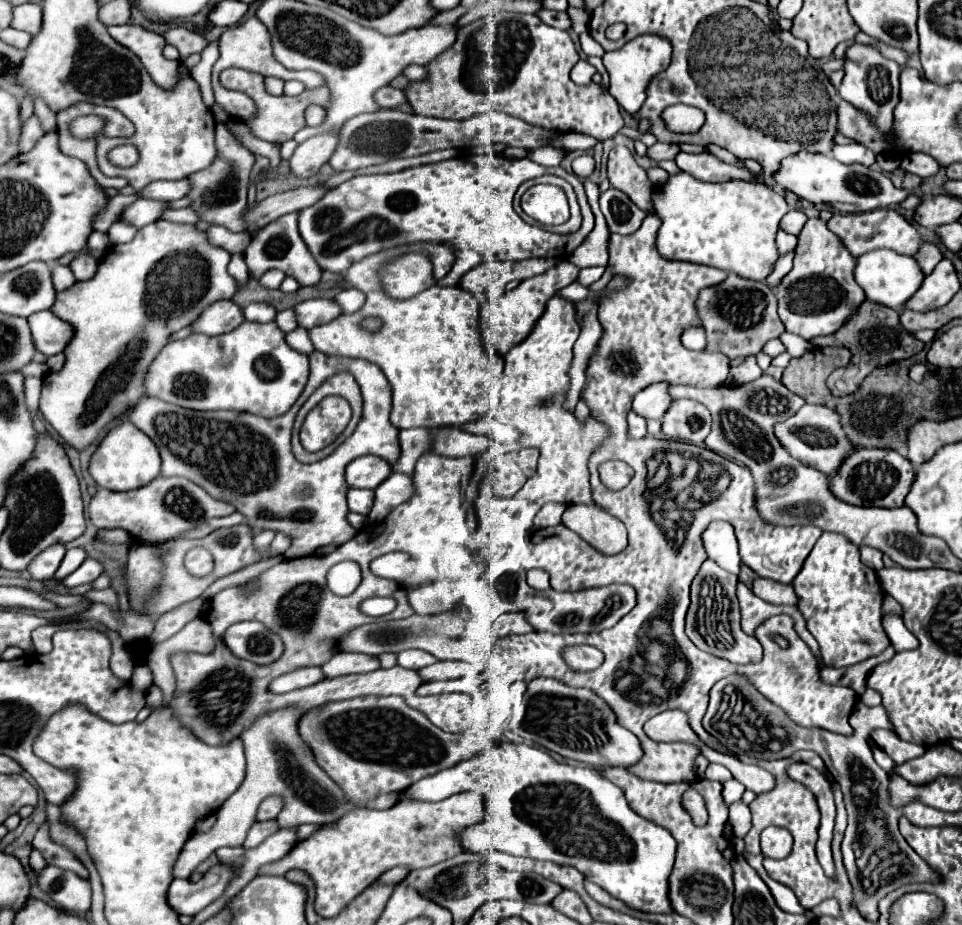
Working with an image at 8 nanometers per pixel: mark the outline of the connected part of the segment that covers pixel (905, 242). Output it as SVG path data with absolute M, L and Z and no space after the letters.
M872 210L872 212L864 212L864 214L834 214L828 220L828 228L836 236L840 236L842 244L848 248L848 252L854 258L862 256L864 252L876 250L876 248L888 248L898 254L912 256L920 248L920 236L918 236L916 228L894 210Z

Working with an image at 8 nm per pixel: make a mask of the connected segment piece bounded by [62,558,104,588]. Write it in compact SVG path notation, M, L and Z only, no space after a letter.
M86 558L82 562L82 566L78 570L74 570L70 576L66 576L62 582L66 584L66 588L72 588L72 586L80 586L80 584L88 584L88 582L94 582L104 570L104 564L100 560L94 560L94 558Z

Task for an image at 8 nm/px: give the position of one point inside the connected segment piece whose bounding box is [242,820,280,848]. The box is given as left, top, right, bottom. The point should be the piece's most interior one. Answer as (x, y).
(260, 831)

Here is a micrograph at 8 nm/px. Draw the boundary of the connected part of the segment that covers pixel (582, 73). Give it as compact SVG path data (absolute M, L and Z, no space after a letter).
M586 60L576 62L576 66L572 68L572 80L576 84L588 84L588 82L592 82L594 74L596 74L596 68L592 64L588 64Z

